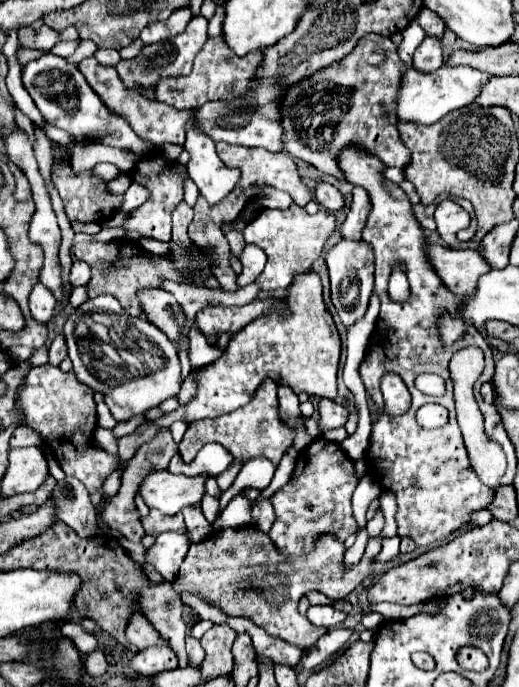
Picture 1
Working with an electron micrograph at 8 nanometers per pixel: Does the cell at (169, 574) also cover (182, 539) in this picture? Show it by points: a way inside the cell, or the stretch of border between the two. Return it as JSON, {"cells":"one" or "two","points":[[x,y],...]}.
{"cells":"one","points":[[166,555]]}

